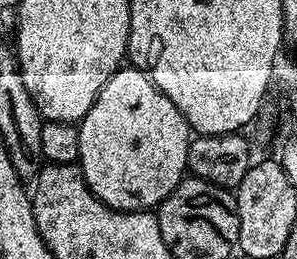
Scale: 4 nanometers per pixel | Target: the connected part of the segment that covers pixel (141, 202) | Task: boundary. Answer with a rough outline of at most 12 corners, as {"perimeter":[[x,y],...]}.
{"perimeter":[[116,70],[77,126],[100,202],[152,211],[186,177],[189,121]]}

